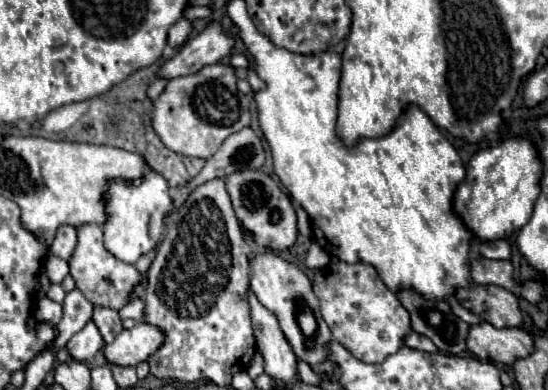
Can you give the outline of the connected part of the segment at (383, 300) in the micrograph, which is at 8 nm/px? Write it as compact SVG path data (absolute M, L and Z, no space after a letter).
M333 261L327 265L327 275L325 275L325 267L315 273L313 289L315 289L315 295L319 299L321 315L333 333L333 339L339 341L345 349L349 349L357 359L367 361L367 363L381 363L389 355L397 353L403 347L403 339L411 331L409 313L399 303L397 295L393 291L389 291L387 285L379 279L377 271L371 265L367 265L367 263L349 265L343 261Z

